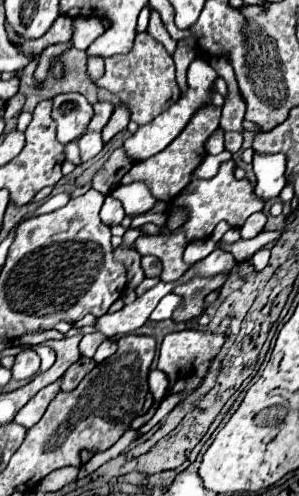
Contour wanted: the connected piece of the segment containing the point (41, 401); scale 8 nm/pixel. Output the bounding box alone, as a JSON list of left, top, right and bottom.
[20,379,62,429]

